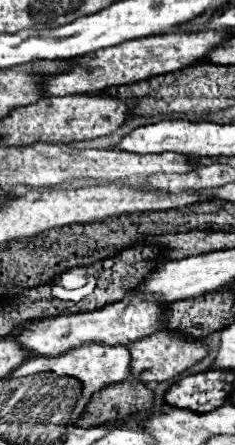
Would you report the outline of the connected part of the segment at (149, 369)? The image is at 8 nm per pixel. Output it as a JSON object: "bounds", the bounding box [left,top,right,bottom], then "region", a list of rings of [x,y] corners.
{"bounds":[128,330,208,384],"region":[[[158,330],[156,334],[150,334],[146,338],[140,338],[132,344],[128,344],[128,352],[130,352],[130,374],[144,384],[170,380],[170,378],[178,376],[180,372],[184,372],[186,368],[190,368],[192,364],[200,362],[208,354],[208,350],[206,350],[206,346],[202,346],[202,342],[182,338],[180,334],[168,332],[168,330]]]}

